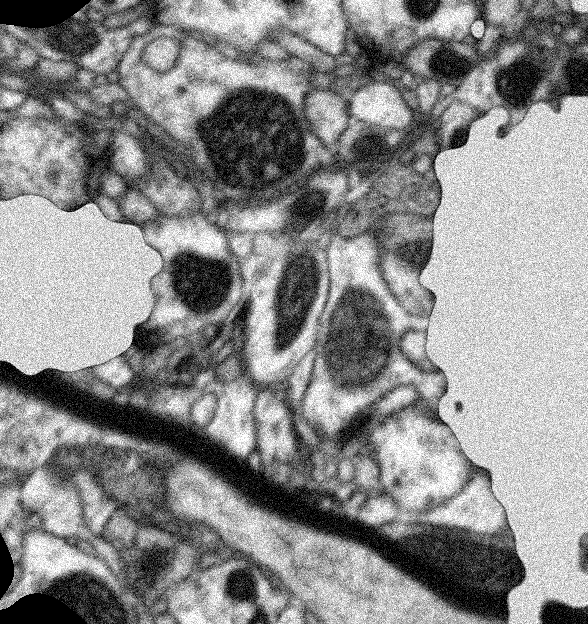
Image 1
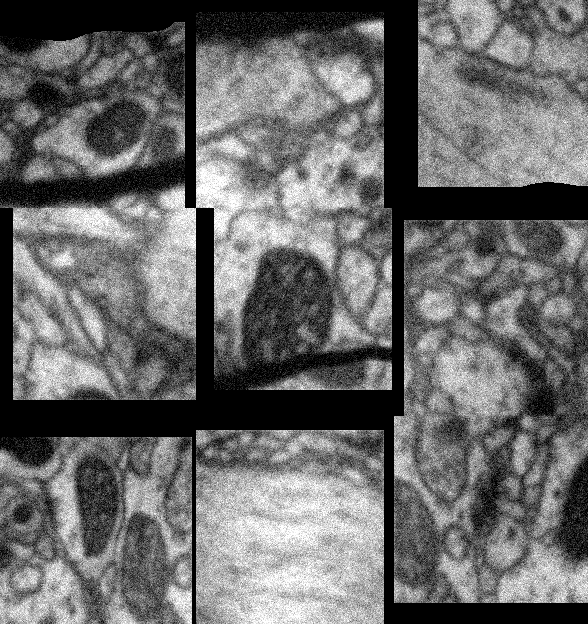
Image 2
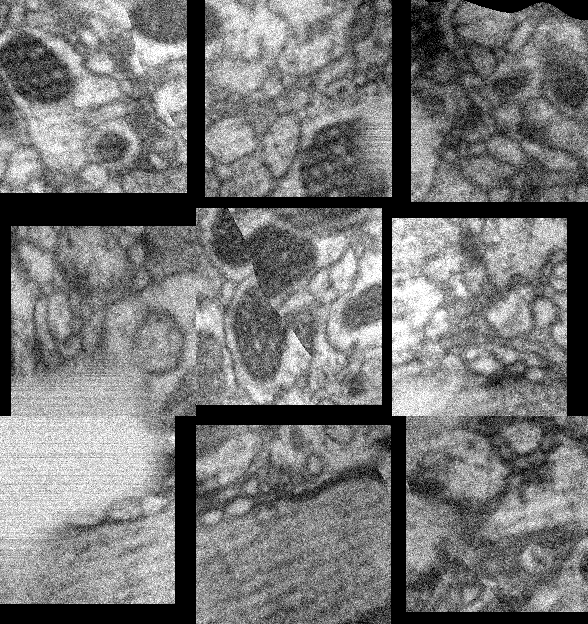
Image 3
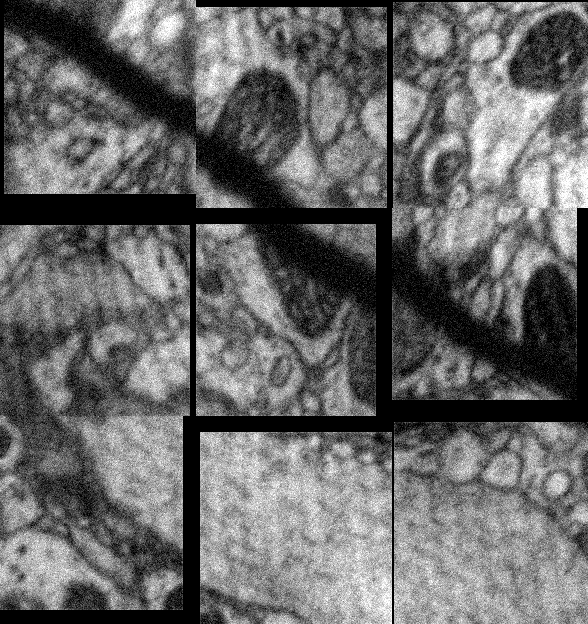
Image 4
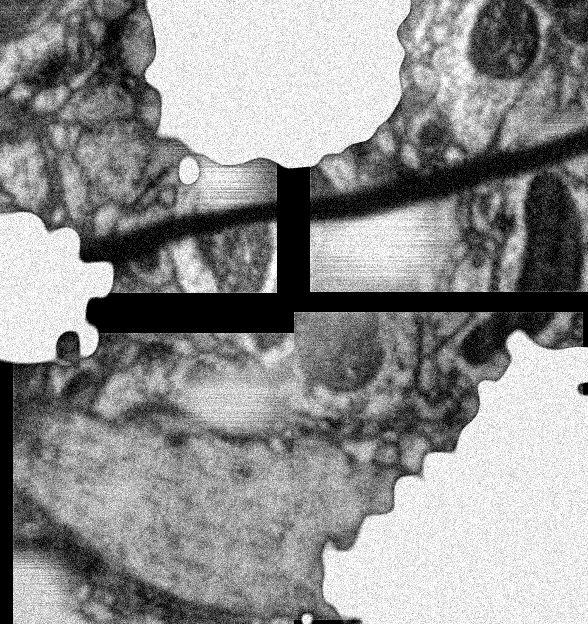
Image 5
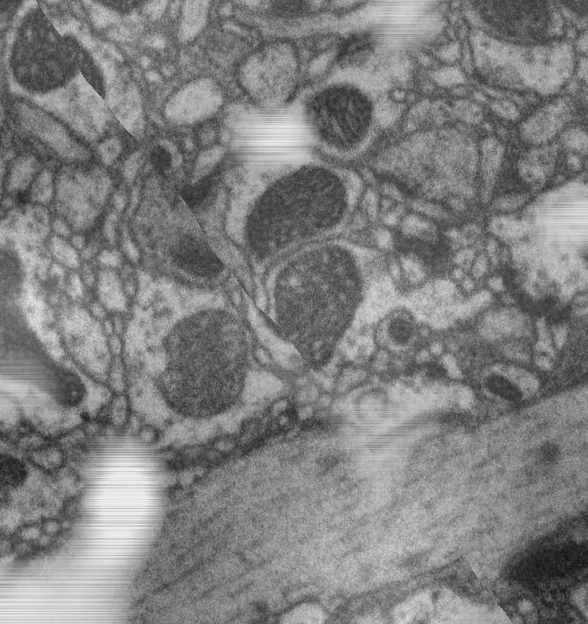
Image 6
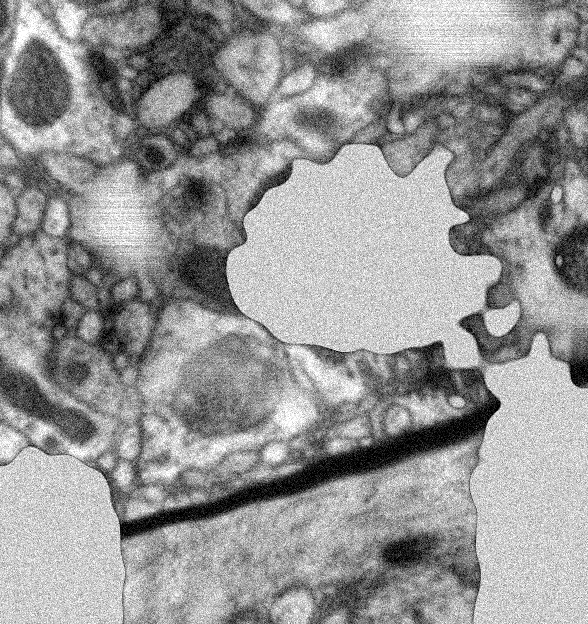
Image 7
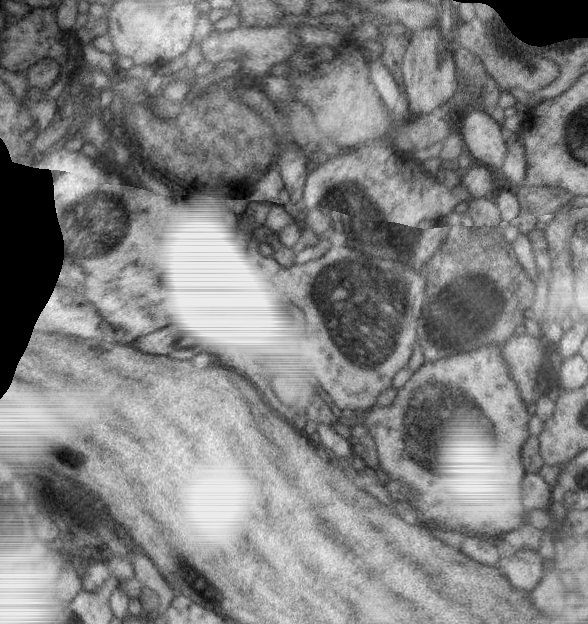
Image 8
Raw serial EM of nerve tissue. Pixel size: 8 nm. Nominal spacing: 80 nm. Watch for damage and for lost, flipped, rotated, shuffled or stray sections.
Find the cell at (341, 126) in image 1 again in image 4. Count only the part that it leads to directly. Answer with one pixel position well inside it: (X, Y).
(330, 101)

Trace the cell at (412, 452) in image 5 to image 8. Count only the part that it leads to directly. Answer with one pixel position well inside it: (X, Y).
(524, 569)

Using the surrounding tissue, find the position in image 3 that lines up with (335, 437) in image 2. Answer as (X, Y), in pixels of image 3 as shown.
(223, 480)

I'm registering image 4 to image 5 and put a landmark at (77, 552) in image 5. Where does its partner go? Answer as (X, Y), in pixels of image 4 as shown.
(79, 491)

